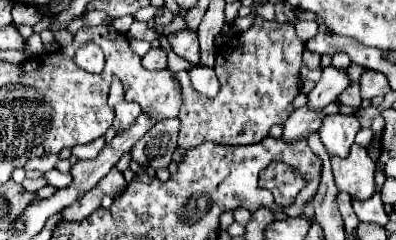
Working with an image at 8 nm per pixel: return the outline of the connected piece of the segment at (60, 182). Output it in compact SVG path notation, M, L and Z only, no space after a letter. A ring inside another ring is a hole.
M55 168L55 170L51 170L51 172L47 172L47 174L45 174L45 178L47 178L47 182L49 182L51 186L55 186L55 188L63 188L63 186L67 186L67 184L71 182L71 176L69 176L69 174L59 172L57 168Z

